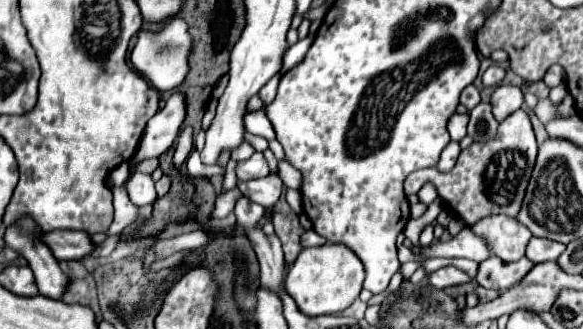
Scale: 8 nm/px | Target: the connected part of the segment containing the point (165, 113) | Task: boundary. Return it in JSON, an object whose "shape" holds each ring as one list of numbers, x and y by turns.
{"shape":[[176,91,172,97,166,101,164,109,160,109,146,125,146,133,142,135,142,141,138,145,138,153,130,163,148,159,148,157,158,157,166,149,172,147,174,139,180,133,180,127,186,119,186,95]]}

